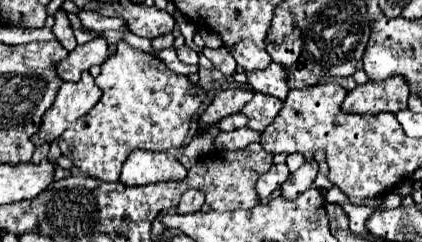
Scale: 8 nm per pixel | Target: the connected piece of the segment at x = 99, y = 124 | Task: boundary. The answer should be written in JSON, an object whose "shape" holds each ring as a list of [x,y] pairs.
{"shape":[[[124,40],[116,44],[114,54],[102,64],[102,72],[96,78],[96,84],[102,88],[102,100],[92,108],[92,112],[84,114],[80,120],[70,124],[62,136],[58,138],[62,154],[70,156],[76,164],[78,170],[86,172],[88,176],[104,182],[118,182],[122,164],[134,150],[170,150],[170,148],[180,148],[186,134],[188,134],[188,124],[192,116],[196,114],[198,106],[206,98],[206,94],[190,96],[188,88],[192,82],[186,76],[178,76],[172,70],[164,66],[162,60],[158,60],[154,54],[132,48]]]}

